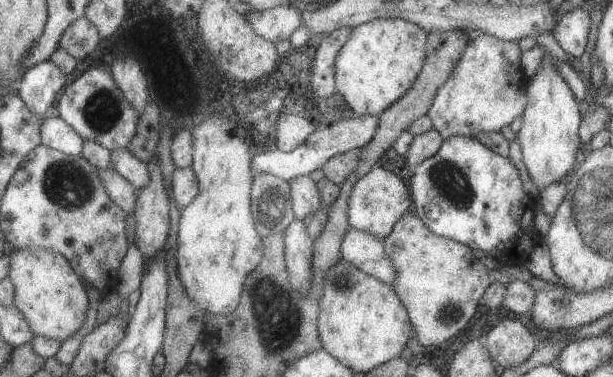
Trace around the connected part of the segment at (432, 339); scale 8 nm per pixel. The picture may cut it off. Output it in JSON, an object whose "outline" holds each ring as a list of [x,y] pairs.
{"outline":[[[409,213],[402,215],[395,222],[388,236],[382,240],[384,252],[393,264],[396,273],[390,288],[407,310],[415,337],[422,346],[439,345],[450,337],[456,337],[456,334],[468,324],[468,320],[479,311],[479,301],[486,287],[494,281],[505,286],[509,282],[506,274],[507,268],[487,270],[478,259],[472,256],[471,249],[455,240],[430,232],[416,215],[411,216]]]}

